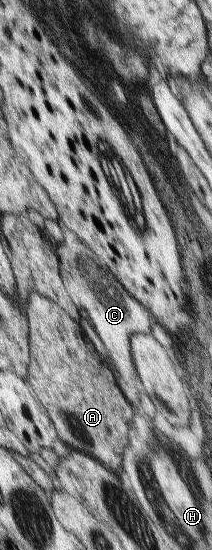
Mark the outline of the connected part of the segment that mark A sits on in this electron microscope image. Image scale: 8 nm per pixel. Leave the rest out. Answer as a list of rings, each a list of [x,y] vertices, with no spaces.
[[[35,291],[29,297],[29,309],[31,309],[33,363],[31,364],[31,377],[28,380],[34,393],[47,406],[57,426],[60,439],[69,448],[82,451],[85,455],[100,461],[112,472],[121,475],[124,468],[124,454],[129,446],[127,423],[133,419],[133,409],[125,401],[109,367],[101,361],[101,357],[93,349],[93,345],[83,337],[79,325],[77,325],[77,333],[75,333],[75,327],[71,325],[75,321],[71,319],[71,315],[62,305]]]

